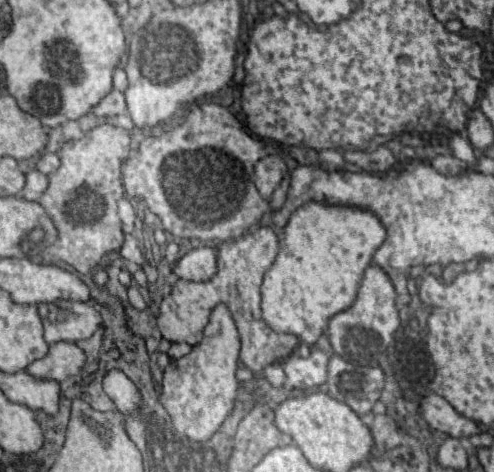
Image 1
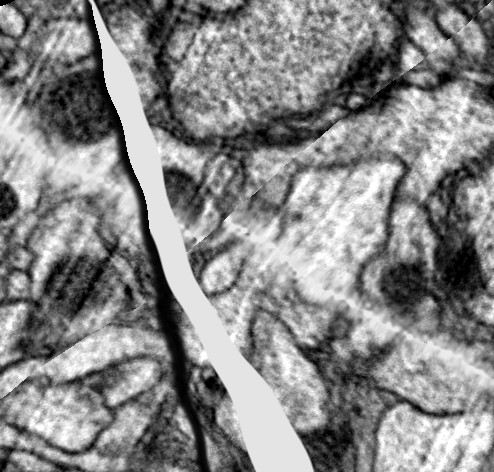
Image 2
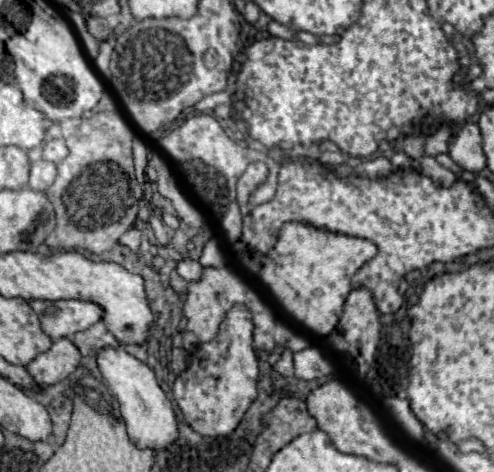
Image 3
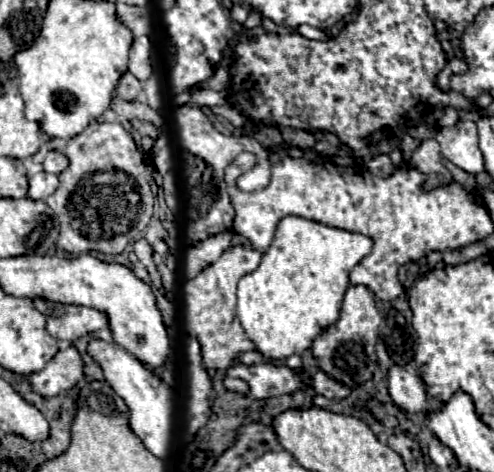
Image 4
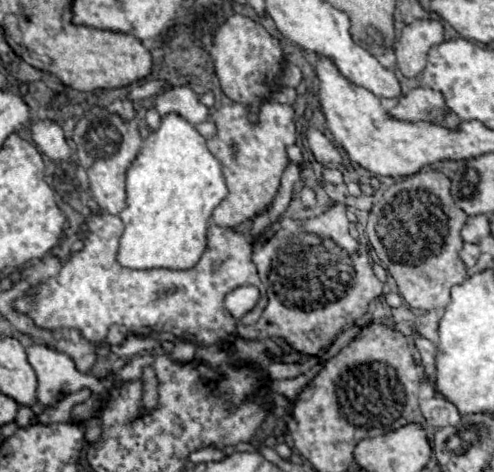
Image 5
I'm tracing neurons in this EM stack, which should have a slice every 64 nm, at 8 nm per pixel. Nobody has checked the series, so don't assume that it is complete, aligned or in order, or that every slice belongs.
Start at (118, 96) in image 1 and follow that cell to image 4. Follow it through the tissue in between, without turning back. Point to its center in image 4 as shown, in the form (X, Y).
(129, 88)

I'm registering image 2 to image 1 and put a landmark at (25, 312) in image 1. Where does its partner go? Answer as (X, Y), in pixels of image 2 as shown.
(78, 388)

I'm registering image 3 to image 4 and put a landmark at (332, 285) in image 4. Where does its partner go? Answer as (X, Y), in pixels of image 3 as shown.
(332, 296)

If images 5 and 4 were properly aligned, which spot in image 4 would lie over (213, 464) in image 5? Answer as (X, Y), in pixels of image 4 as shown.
(316, 24)

